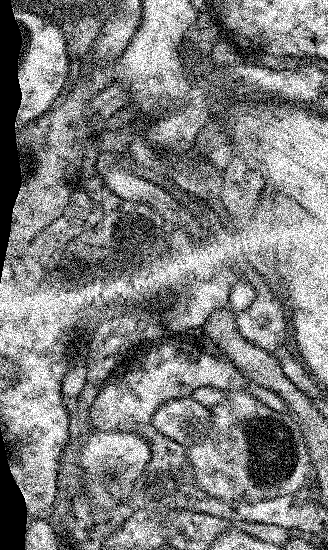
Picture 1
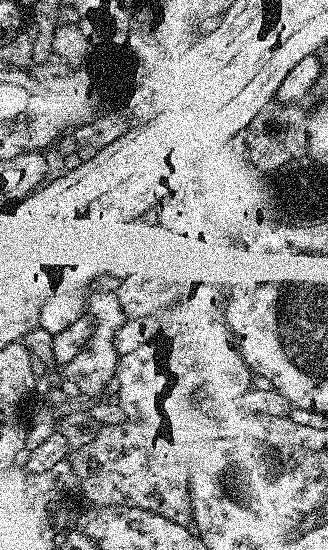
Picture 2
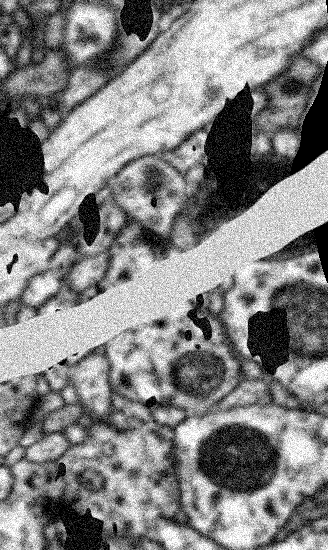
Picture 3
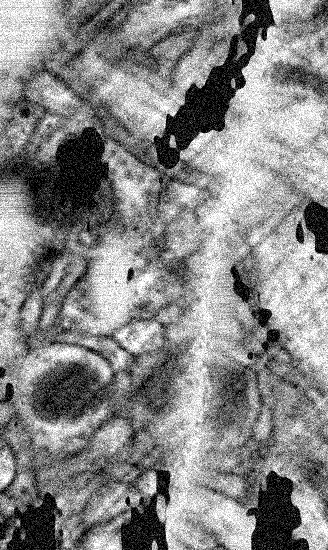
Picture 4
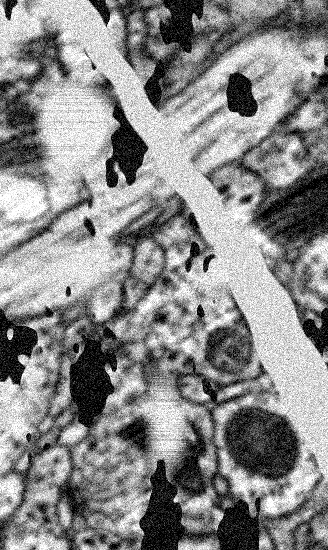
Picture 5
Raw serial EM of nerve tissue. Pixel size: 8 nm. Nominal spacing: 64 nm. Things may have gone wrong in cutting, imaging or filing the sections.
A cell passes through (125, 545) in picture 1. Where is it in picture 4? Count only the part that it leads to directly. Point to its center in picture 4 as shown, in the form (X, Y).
(114, 440)

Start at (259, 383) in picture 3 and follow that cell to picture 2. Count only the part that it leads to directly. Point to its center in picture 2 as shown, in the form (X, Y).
(273, 405)

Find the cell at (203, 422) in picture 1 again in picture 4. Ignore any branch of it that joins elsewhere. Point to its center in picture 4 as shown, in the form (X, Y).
(139, 337)

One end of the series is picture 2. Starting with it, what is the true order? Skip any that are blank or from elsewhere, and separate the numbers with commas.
2, 3, 5, 4, 1

